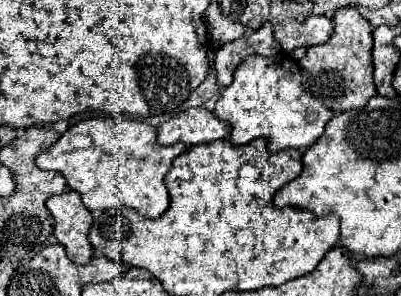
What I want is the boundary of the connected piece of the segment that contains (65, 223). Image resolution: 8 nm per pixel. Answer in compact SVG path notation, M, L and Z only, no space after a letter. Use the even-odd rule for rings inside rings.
M76 190L52 196L46 200L46 208L54 216L54 236L66 246L66 254L76 264L88 264L92 258L92 244L88 242L88 228L92 214L82 204Z

